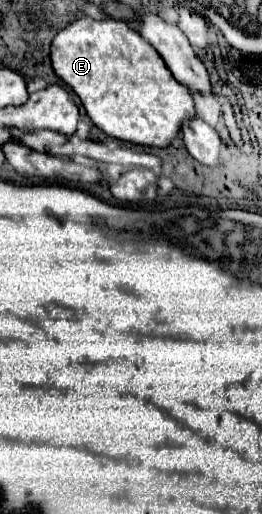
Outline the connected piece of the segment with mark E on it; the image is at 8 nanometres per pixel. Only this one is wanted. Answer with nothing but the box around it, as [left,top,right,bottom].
[51,16,223,166]

